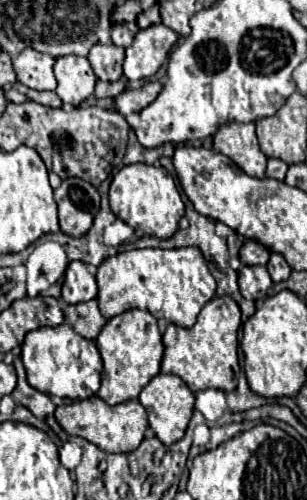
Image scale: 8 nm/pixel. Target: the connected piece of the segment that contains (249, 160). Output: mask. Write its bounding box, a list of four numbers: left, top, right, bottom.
[214,123,268,179]

